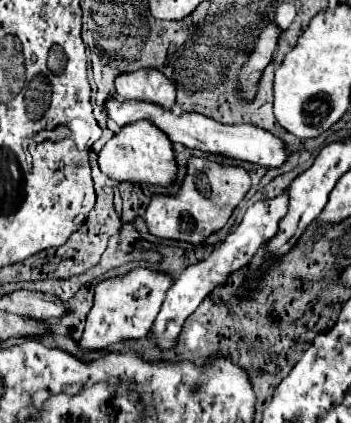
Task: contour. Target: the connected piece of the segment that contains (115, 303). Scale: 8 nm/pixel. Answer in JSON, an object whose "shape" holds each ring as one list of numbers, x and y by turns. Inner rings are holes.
{"shape":[[138,268,124,278,114,278,108,282,100,282,96,286,94,306,88,314,84,334,80,338,82,350,106,350,108,346,122,340,138,340,148,334,154,316,160,312,166,290,170,288,172,278,166,274,158,274,150,268]]}

